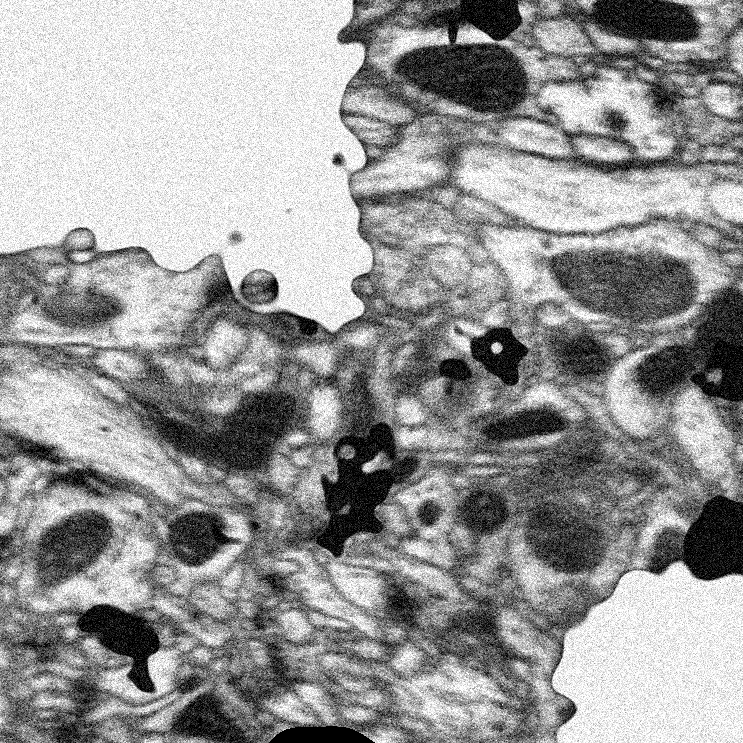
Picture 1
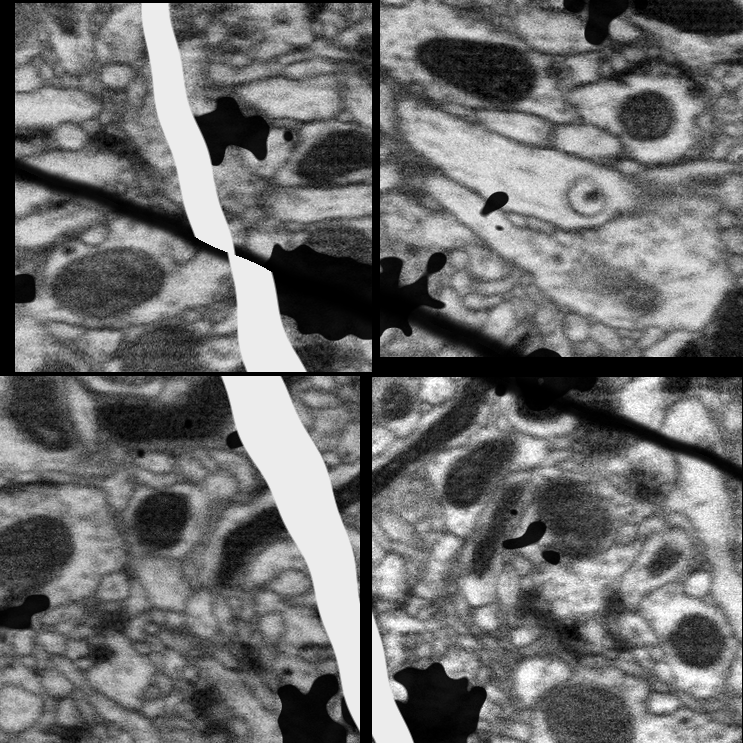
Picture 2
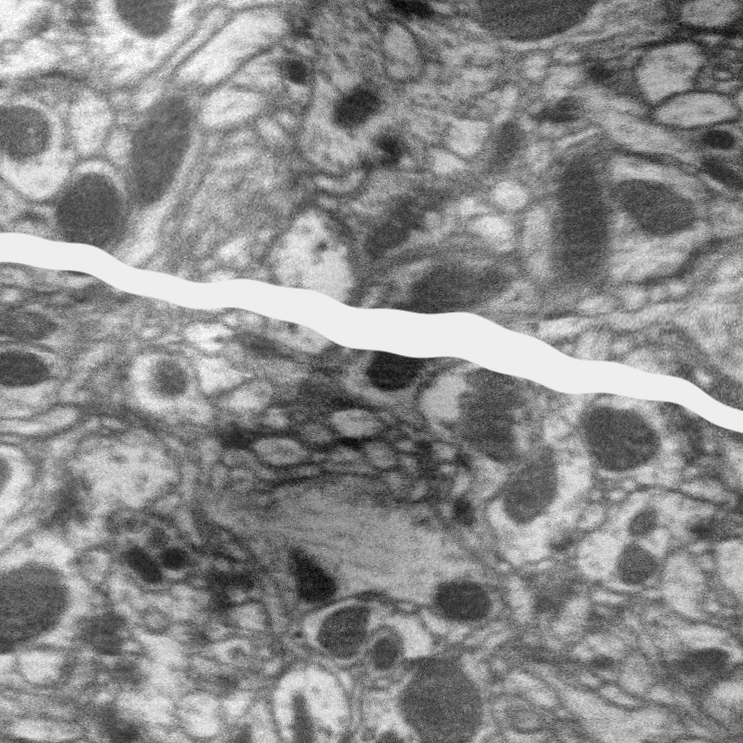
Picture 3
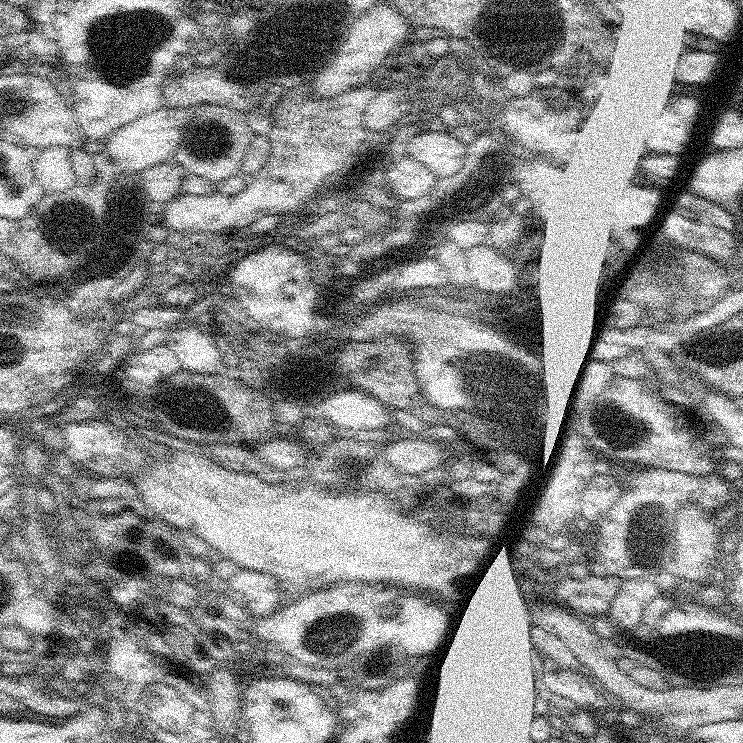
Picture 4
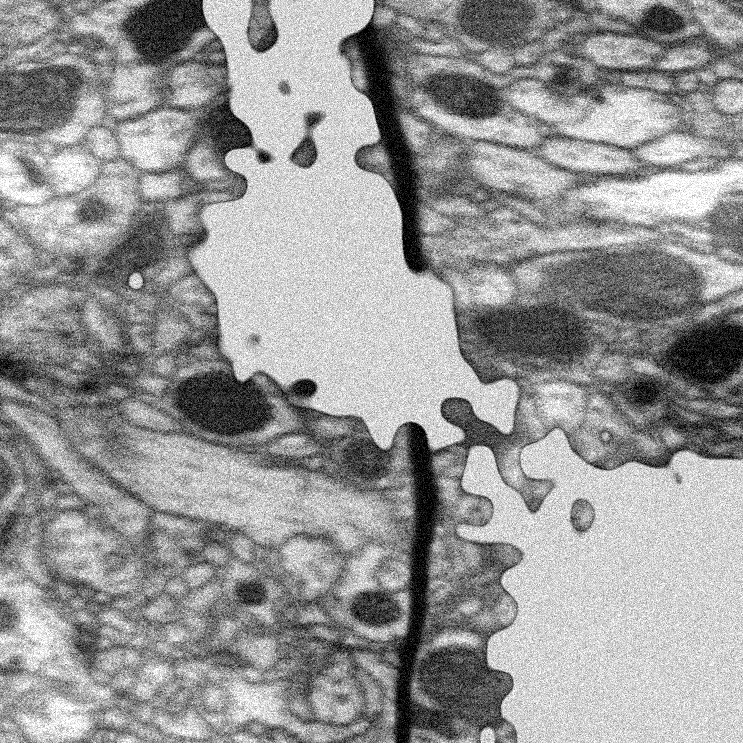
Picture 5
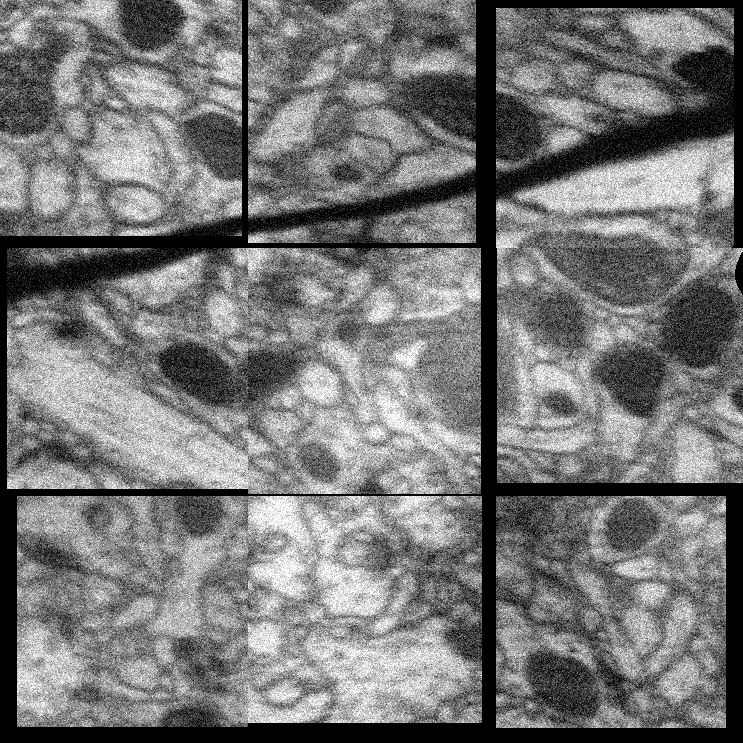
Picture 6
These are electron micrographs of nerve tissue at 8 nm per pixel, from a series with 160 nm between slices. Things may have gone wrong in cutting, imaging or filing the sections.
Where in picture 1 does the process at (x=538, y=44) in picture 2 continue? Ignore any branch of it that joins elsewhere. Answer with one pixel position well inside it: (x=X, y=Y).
(x=566, y=37)

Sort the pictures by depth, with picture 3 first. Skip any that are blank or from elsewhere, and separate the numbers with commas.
3, 4, 5, 6, 1, 2

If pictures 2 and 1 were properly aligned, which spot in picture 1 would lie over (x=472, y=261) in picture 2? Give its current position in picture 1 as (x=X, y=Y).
(x=460, y=261)

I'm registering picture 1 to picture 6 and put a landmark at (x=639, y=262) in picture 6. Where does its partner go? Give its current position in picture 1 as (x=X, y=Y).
(x=660, y=286)

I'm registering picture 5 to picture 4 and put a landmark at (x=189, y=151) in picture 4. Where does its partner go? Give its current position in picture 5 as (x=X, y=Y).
(x=224, y=142)

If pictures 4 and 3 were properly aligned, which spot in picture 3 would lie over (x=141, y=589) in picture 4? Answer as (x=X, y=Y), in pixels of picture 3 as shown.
(x=166, y=607)

